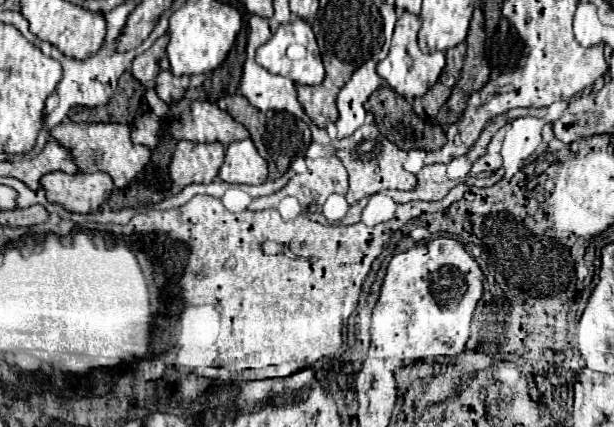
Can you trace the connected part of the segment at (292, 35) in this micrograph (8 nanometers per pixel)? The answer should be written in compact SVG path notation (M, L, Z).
M300 17L288 25L280 25L274 37L256 51L256 61L270 73L292 79L296 85L320 85L324 81L324 65L314 31Z

